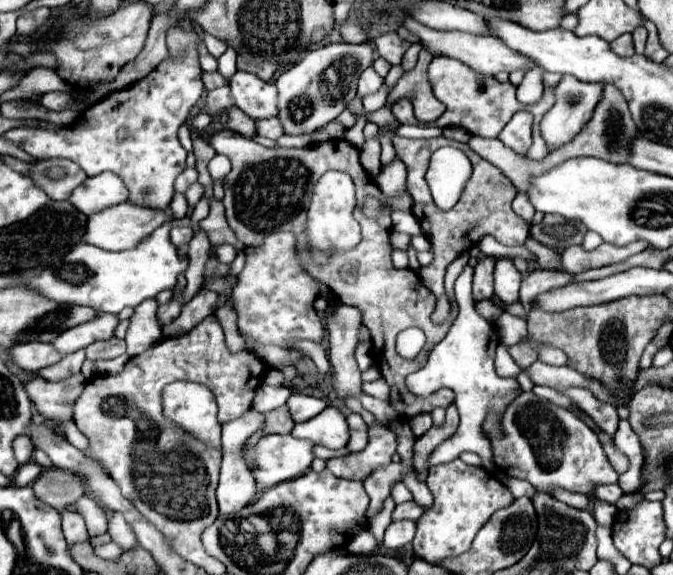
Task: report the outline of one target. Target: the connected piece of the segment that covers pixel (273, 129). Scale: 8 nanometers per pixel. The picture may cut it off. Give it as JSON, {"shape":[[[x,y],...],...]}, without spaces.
{"shape":[[[276,117],[256,121],[256,129],[258,129],[258,135],[268,137],[268,139],[278,139],[280,135],[284,135],[284,129]]]}

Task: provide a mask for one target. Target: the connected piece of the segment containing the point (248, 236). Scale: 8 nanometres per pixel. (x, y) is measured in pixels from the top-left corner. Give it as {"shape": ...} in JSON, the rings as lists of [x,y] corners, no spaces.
{"shape":[[[224,129],[216,135],[212,135],[208,139],[208,143],[216,149],[216,153],[226,155],[232,163],[232,185],[228,185],[228,181],[224,183],[222,203],[226,207],[226,219],[228,219],[230,229],[248,247],[262,245],[266,233],[270,233],[274,229],[282,229],[282,231],[290,231],[296,235],[298,253],[302,253],[306,249],[306,213],[308,213],[312,189],[314,189],[318,177],[322,177],[322,173],[326,173],[328,169],[338,169],[352,177],[360,205],[368,195],[372,195],[372,197],[384,201],[386,205],[390,205],[392,209],[410,213],[412,203],[414,203],[408,193],[388,199],[378,189],[374,179],[360,165],[360,151],[346,139],[344,141],[330,139],[330,141],[324,141],[324,143],[318,143],[312,147],[304,147],[304,149],[280,149],[280,147],[270,149],[270,147],[258,145],[256,141],[242,137],[230,129]]]}

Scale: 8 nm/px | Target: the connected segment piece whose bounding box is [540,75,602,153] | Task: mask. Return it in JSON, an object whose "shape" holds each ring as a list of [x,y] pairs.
{"shape":[[[564,75],[560,79],[560,83],[554,87],[554,95],[556,95],[554,107],[548,109],[540,121],[540,133],[542,133],[542,139],[546,141],[550,153],[560,149],[562,145],[570,143],[582,131],[582,127],[590,121],[594,107],[602,97],[602,85],[600,83],[582,83],[576,77]]]}

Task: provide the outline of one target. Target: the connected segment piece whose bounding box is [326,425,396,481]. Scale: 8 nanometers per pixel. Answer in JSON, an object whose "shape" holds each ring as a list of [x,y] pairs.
{"shape":[[[370,427],[370,443],[360,453],[350,453],[348,457],[330,459],[326,469],[330,469],[336,477],[364,481],[370,473],[380,467],[388,465],[396,451],[396,435],[388,427]]]}

